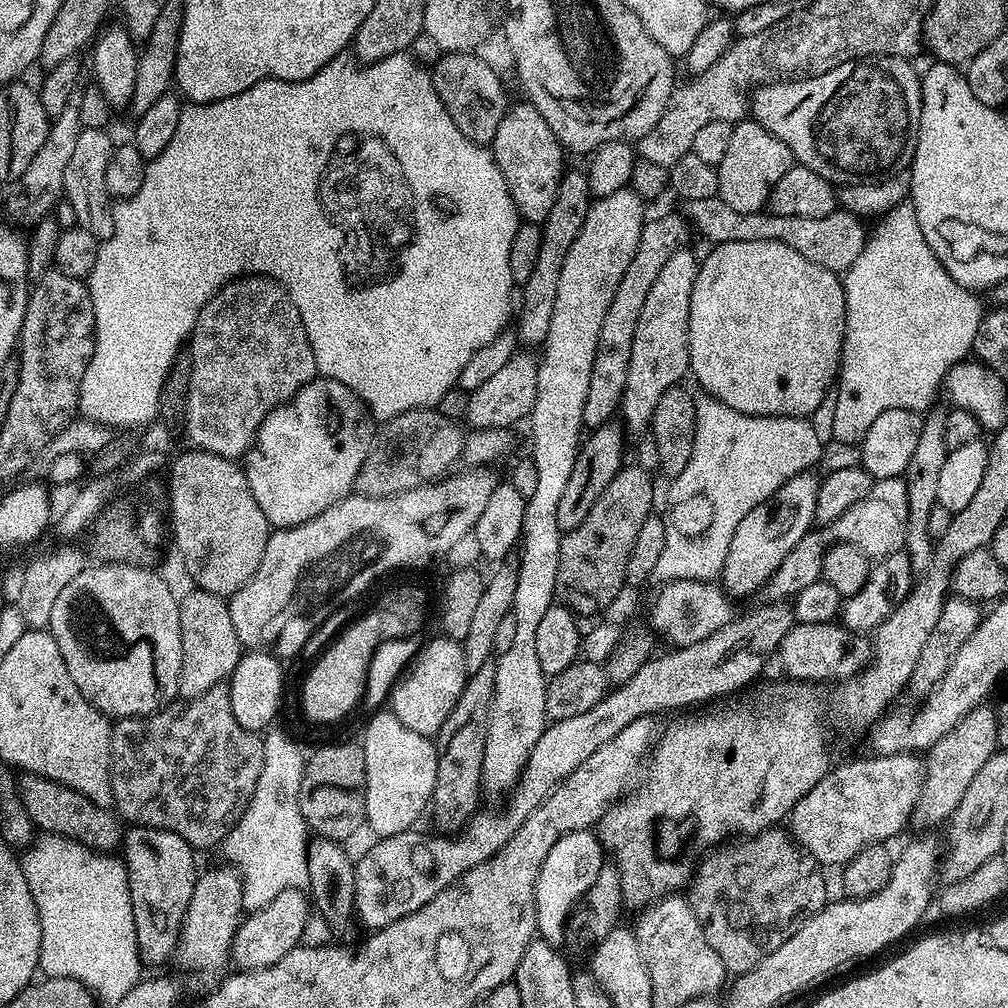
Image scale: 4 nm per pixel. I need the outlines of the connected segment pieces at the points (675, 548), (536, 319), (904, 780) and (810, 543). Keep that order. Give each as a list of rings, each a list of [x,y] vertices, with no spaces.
[[[703,390],[694,395],[694,410],[694,450],[686,470],[671,477],[668,509],[662,512],[666,547],[658,566],[654,566],[654,577],[660,582],[715,581],[723,573],[726,550],[730,550],[730,538],[734,538],[738,522],[787,480],[821,463],[822,439],[811,419],[742,414]]]
[[[565,171],[560,182],[558,198],[554,198],[554,207],[544,219],[542,225],[542,250],[538,250],[538,262],[530,278],[522,286],[524,297],[519,297],[518,308],[524,313],[520,316],[520,326],[514,333],[521,345],[543,345],[546,334],[550,330],[550,318],[554,318],[554,298],[558,298],[558,278],[562,275],[562,262],[566,262],[566,254],[570,246],[574,246],[574,238],[578,238],[578,230],[582,230],[582,222],[588,213],[590,193],[588,177],[583,171]]]
[[[899,752],[898,754],[890,754],[889,756],[878,756],[875,754],[868,756],[866,760],[848,760],[845,764],[837,763],[824,775],[822,782],[818,782],[818,786],[814,786],[814,790],[810,790],[810,794],[806,794],[792,808],[790,813],[790,821],[792,820],[792,825],[790,825],[792,838],[804,851],[809,852],[816,859],[816,863],[821,866],[827,866],[827,864],[837,864],[837,866],[849,864],[863,848],[868,848],[871,844],[884,844],[888,842],[891,836],[898,835],[904,827],[909,827],[912,819],[912,811],[916,809],[916,803],[922,794],[925,761],[919,755],[909,754],[907,752]]]
[[[901,475],[875,481],[866,498],[854,502],[854,506],[850,506],[850,510],[846,510],[842,518],[832,524],[813,527],[800,539],[798,546],[794,546],[794,550],[790,550],[790,554],[782,558],[782,566],[778,566],[778,570],[774,570],[772,577],[765,582],[762,589],[763,599],[768,602],[786,602],[806,590],[806,586],[814,586],[814,582],[824,575],[824,558],[835,543],[849,544],[862,550],[864,557],[872,562],[901,551],[904,547],[907,521],[907,479]]]

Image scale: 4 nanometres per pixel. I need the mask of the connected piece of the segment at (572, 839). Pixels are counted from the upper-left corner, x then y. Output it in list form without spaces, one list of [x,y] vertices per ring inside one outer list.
[[[591,829],[571,831],[554,842],[553,849],[546,854],[535,886],[536,927],[539,939],[559,949],[565,945],[568,916],[591,883],[598,878],[598,873],[605,863],[606,850],[599,835]]]

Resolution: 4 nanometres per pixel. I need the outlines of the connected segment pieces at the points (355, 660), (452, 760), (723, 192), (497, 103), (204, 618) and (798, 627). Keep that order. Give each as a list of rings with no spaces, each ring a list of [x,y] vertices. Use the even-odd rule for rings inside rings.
[[[369,611],[360,614],[349,628],[340,632],[340,637],[321,654],[316,665],[304,680],[304,712],[320,724],[332,724],[348,716],[364,699],[367,671],[371,658],[382,643],[390,639],[390,633],[402,631],[402,622],[388,616],[371,616]]]
[[[489,662],[469,675],[466,686],[454,702],[454,710],[442,722],[442,730],[434,737],[437,752],[437,778],[434,782],[430,814],[437,833],[456,834],[481,807],[482,754],[486,750],[488,715],[494,698],[495,663]]]
[[[745,118],[733,127],[730,134],[730,146],[726,154],[722,154],[722,162],[716,173],[720,183],[719,198],[730,206],[730,210],[739,212],[758,212],[767,205],[770,190],[774,190],[774,182],[786,174],[786,170],[794,167],[792,151],[766,126],[762,126],[751,118]]]
[[[475,51],[446,52],[436,65],[431,65],[432,85],[454,126],[466,134],[475,144],[491,145],[498,130],[498,122],[504,117],[506,99],[500,76]]]
[[[191,591],[179,597],[182,626],[180,696],[184,700],[198,698],[214,685],[225,683],[238,666],[242,655],[242,645],[234,630],[234,622],[230,622],[228,600],[209,592]]]
[[[795,623],[776,651],[783,670],[796,682],[839,682],[856,676],[871,663],[871,639],[851,633],[843,625],[826,623]],[[832,680],[832,681],[828,681]]]

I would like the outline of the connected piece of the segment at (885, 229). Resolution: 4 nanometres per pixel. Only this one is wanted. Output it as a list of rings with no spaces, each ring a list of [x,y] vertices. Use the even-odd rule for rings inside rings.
[[[905,202],[894,206],[890,211],[883,213],[880,225],[877,226],[876,232],[871,233],[870,239],[865,244],[858,262],[854,262],[843,273],[844,297],[846,298],[846,322],[844,324],[844,349],[840,351],[840,370],[838,379],[834,384],[834,400],[836,396],[836,405],[832,408],[832,433],[831,439],[838,442],[859,445],[864,435],[870,430],[870,426],[877,421],[880,414],[885,414],[888,410],[906,410],[919,414],[929,411],[928,406],[938,389],[944,383],[944,377],[947,372],[955,366],[956,363],[963,361],[965,357],[973,351],[975,335],[978,334],[979,324],[986,315],[986,308],[980,305],[980,300],[975,291],[970,288],[963,288],[953,276],[948,272],[948,265],[942,259],[936,257],[936,252],[932,249],[933,241],[922,230],[918,222],[916,208],[911,202]]]

